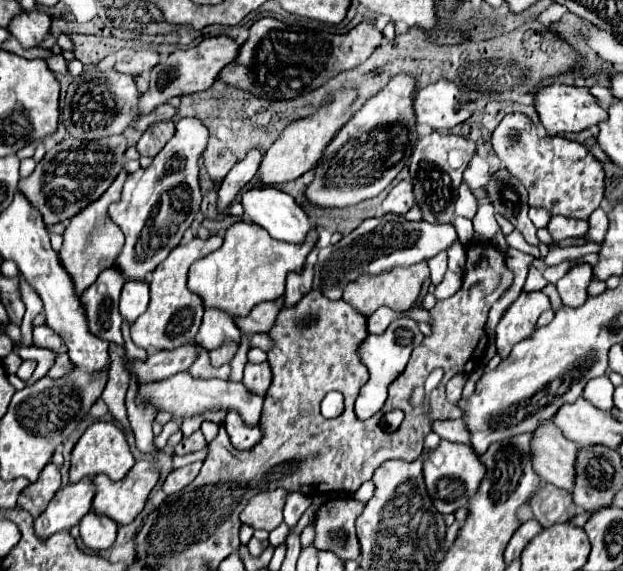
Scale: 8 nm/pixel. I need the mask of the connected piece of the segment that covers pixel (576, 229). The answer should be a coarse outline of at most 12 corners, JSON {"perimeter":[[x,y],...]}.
{"perimeter":[[555,215],[547,231],[559,243],[581,237],[587,221]]}

